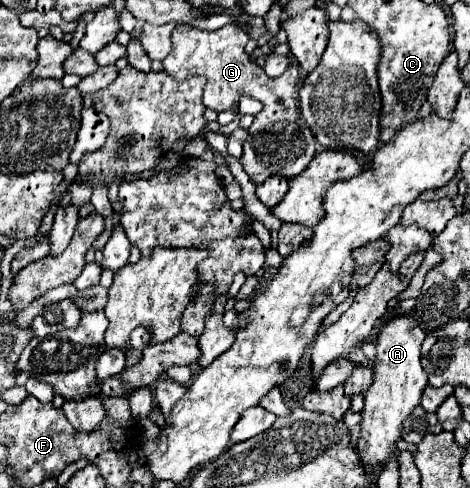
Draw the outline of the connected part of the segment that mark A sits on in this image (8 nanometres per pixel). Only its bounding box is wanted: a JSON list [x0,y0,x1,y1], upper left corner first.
[358,314,428,472]

